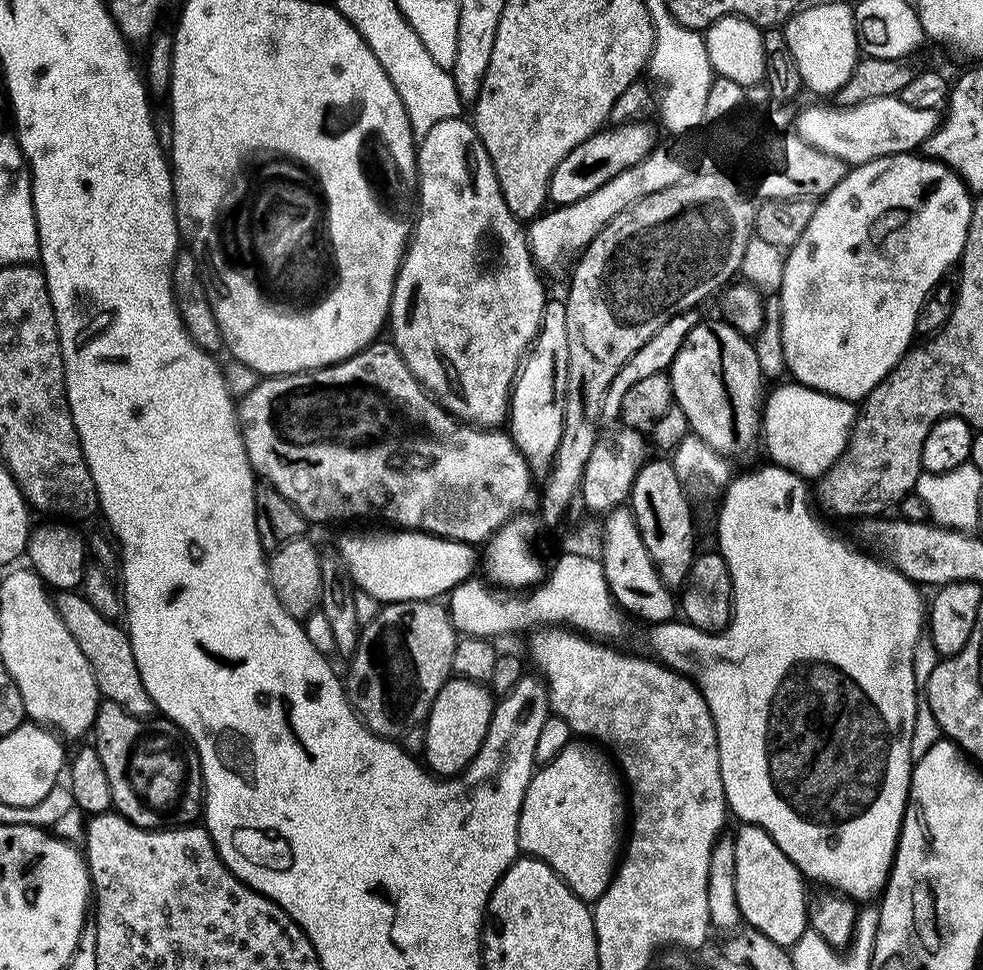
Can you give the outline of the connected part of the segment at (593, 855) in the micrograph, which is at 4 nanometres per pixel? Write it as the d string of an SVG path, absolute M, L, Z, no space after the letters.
M573 742L566 746L566 750L562 750L562 754L558 754L558 758L554 758L548 764L539 765L539 767L533 771L532 781L528 784L528 789L524 795L524 801L522 802L520 817L518 818L518 848L521 853L541 860L543 864L549 864L552 869L563 878L565 884L568 886L568 889L570 889L571 892L579 898L579 900L583 900L585 902L595 902L599 900L602 894L606 894L606 890L610 886L610 882L612 881L613 875L618 867L618 857L622 852L622 833L625 831L625 828L626 792L622 787L622 780L618 775L617 765L610 759L609 753L601 750L595 743Z

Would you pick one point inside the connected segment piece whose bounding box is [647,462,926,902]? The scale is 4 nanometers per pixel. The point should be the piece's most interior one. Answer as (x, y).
(812, 689)

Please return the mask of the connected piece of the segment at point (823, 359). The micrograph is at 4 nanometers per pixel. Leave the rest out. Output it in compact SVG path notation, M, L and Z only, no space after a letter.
M901 154L898 156L872 156L868 160L860 160L856 169L817 203L814 214L810 214L810 222L806 222L806 230L802 230L802 234L796 239L795 244L791 245L784 261L781 336L784 343L787 371L793 372L796 375L793 377L799 383L856 402L884 378L885 374L894 366L896 359L903 354L906 345L912 341L920 308L923 307L924 301L929 299L934 285L941 279L940 271L955 258L956 251L958 251L958 256L965 243L966 204L964 208L964 200L966 200L966 193L944 169L937 168L935 164L925 164L923 160L913 158L911 155Z

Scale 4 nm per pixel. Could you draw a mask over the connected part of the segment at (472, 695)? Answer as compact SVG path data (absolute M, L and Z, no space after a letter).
M449 678L442 690L438 690L438 698L434 698L427 721L423 725L423 763L441 778L459 776L466 766L470 766L478 750L482 750L482 742L486 742L493 707L493 693L483 683L463 678Z

